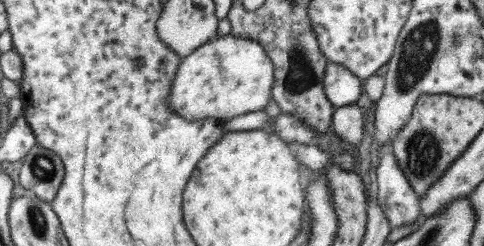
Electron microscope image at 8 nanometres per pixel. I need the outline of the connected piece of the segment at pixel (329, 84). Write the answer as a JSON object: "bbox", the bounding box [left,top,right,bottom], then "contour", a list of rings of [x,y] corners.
{"bbox":[322,63,362,108],"contour":[[[327,63],[322,76],[322,90],[332,108],[355,104],[362,92],[362,80],[344,66]]]}

